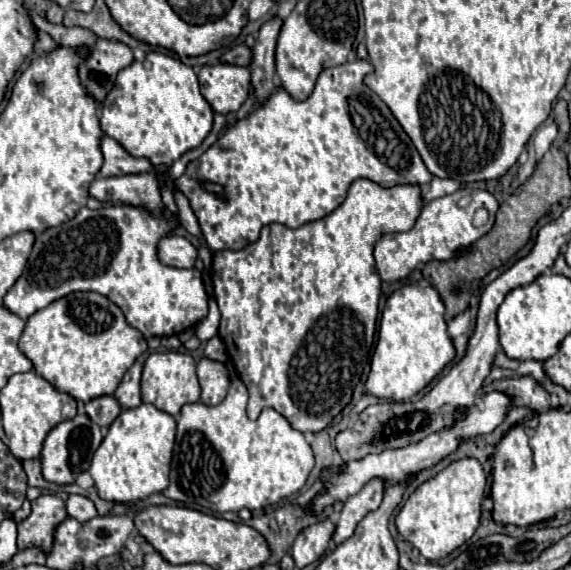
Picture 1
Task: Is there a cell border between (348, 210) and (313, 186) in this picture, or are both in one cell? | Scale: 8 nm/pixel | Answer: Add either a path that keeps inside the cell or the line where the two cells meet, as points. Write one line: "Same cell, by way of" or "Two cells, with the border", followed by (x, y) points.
Two cells, with the border (301, 226), (305, 223), (322, 219), (335, 211), (345, 201), (347, 191), (355, 179), (364, 177), (377, 183)

